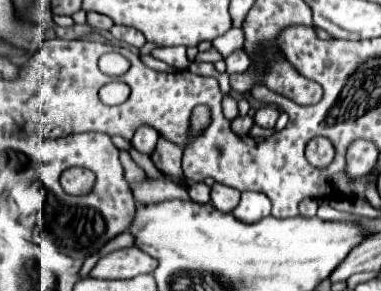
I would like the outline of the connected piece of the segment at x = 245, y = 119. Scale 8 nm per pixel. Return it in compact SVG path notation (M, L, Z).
M237 116L235 120L231 120L231 130L237 136L245 136L251 126L253 126L253 118L251 116Z

